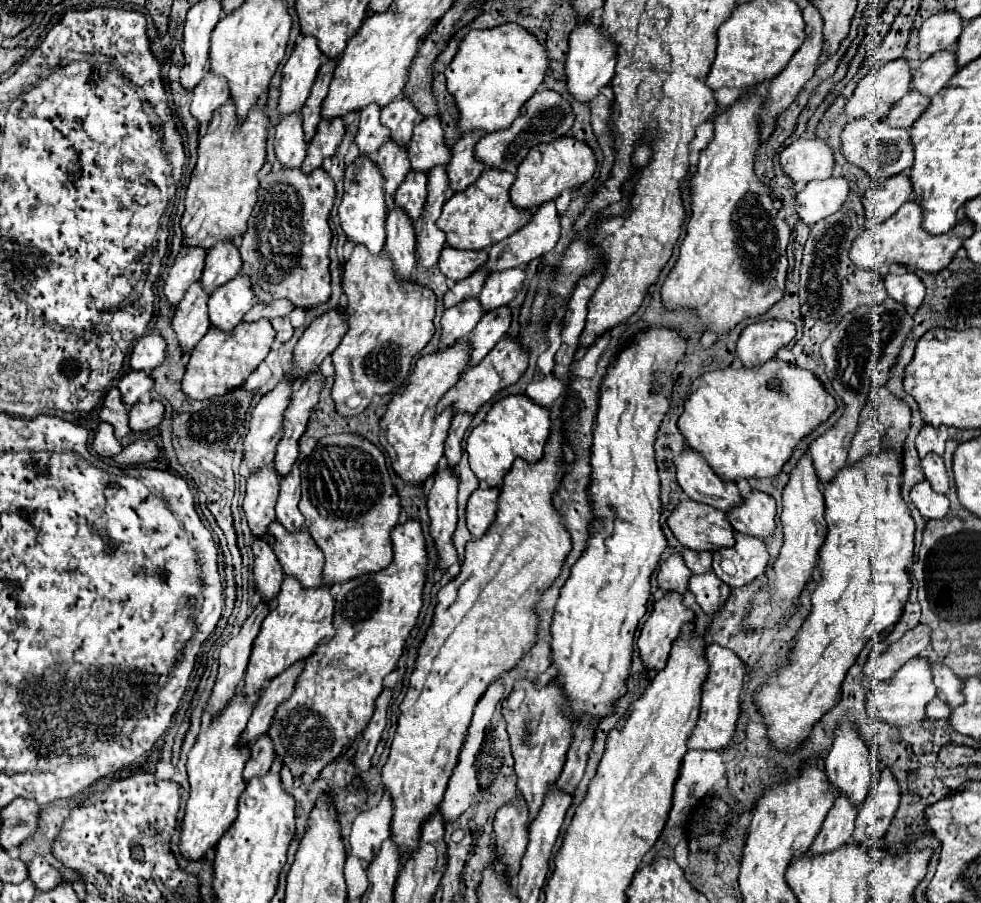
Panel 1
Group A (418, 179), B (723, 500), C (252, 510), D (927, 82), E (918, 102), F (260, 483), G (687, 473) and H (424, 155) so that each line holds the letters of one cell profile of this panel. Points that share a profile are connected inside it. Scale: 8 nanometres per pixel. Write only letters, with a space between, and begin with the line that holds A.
A
B G
C F
D
E
H

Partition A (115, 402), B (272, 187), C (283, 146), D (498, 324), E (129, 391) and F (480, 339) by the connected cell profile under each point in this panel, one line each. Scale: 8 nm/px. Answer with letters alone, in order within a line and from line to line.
A
B
C
D F
E

